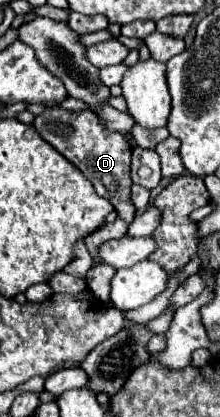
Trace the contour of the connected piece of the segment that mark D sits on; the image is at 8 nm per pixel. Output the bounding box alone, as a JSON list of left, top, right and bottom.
[33,106,135,224]

